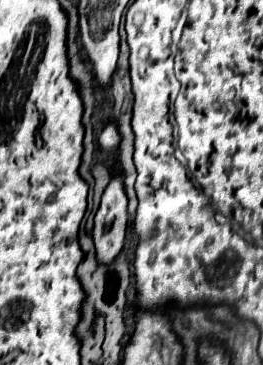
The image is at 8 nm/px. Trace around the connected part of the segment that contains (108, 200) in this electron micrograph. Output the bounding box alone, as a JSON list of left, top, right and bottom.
[93,166,127,264]

